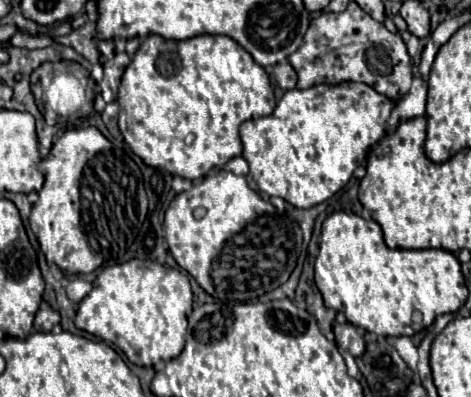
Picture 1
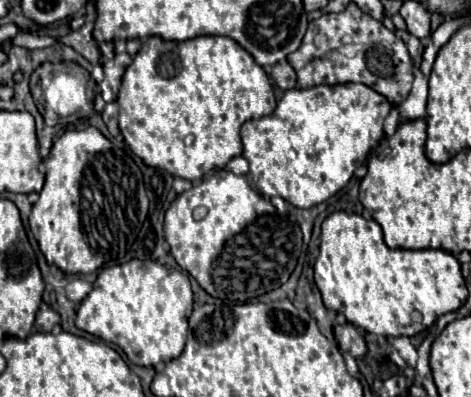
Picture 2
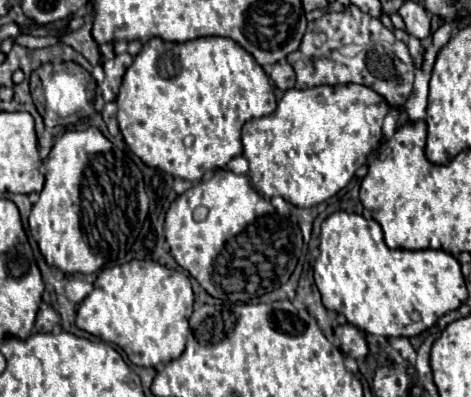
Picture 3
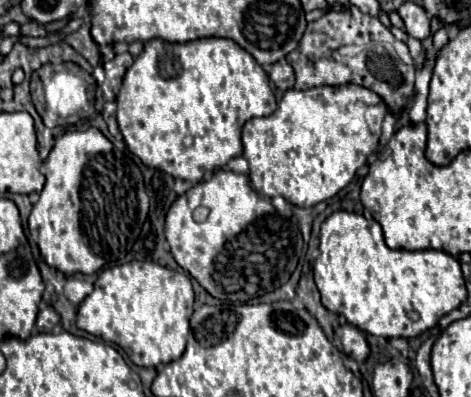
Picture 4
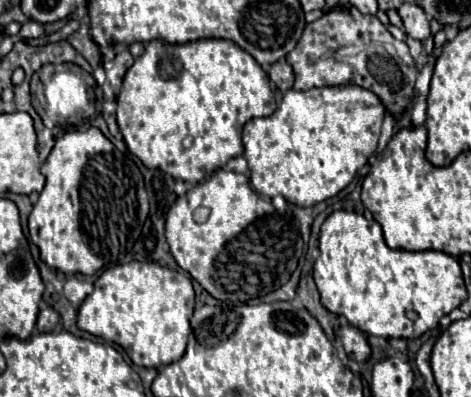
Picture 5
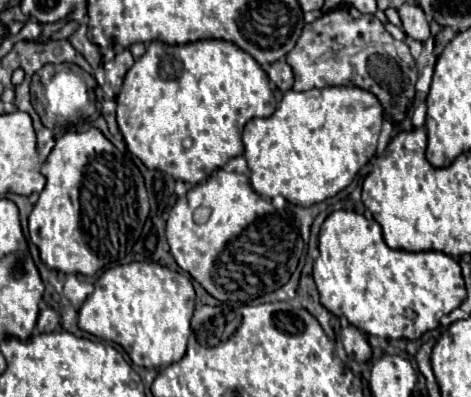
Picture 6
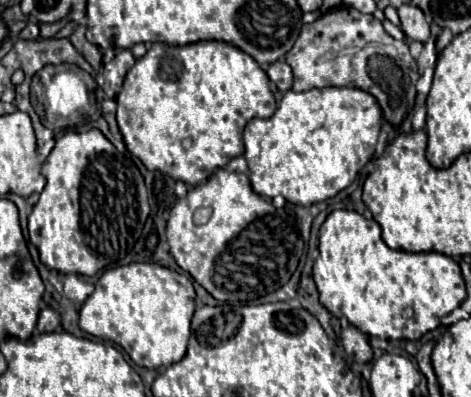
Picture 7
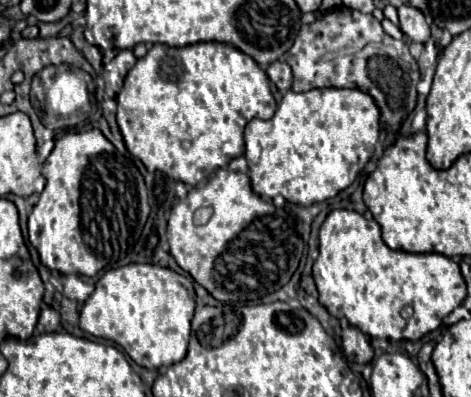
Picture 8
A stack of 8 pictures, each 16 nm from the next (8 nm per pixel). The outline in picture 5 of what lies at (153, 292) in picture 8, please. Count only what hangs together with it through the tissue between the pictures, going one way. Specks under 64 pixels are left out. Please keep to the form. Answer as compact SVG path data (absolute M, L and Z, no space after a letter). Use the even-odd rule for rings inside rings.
M128 262L104 270L94 292L78 310L78 328L118 344L136 366L158 368L180 360L186 350L194 290L188 276L156 262Z

